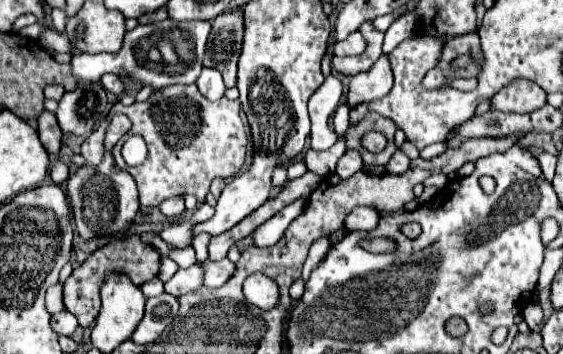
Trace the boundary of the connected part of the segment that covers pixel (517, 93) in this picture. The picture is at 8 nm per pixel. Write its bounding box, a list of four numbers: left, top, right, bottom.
[491,81,547,113]

